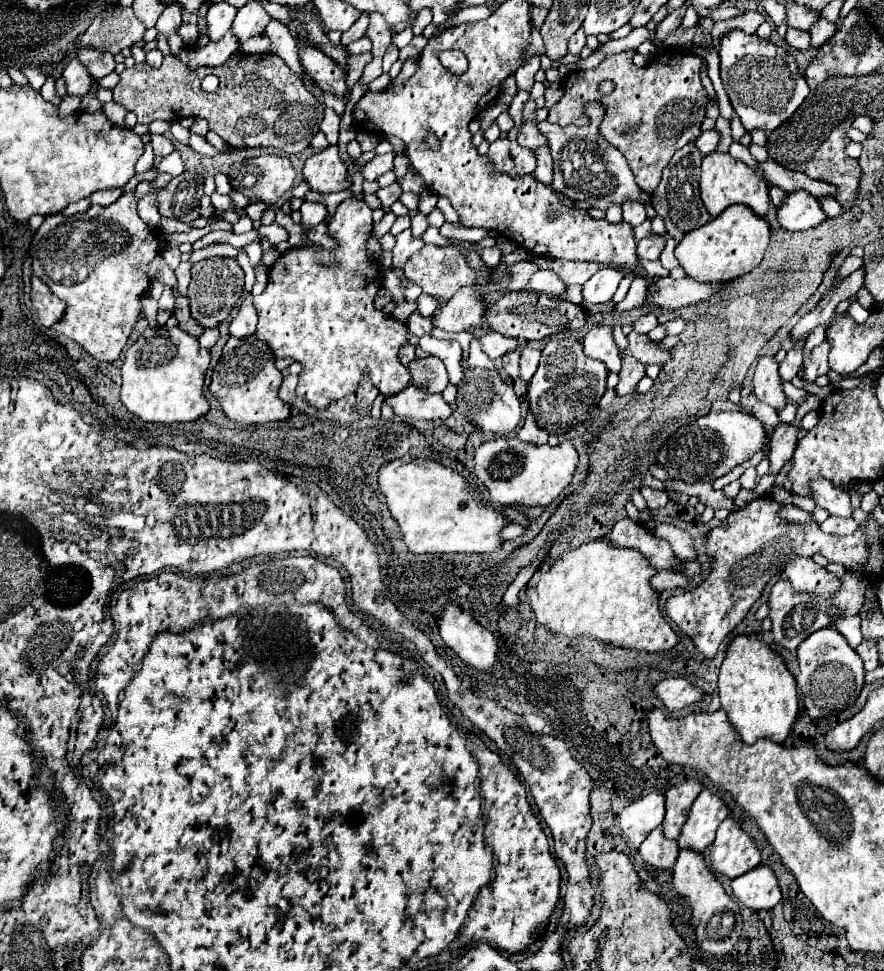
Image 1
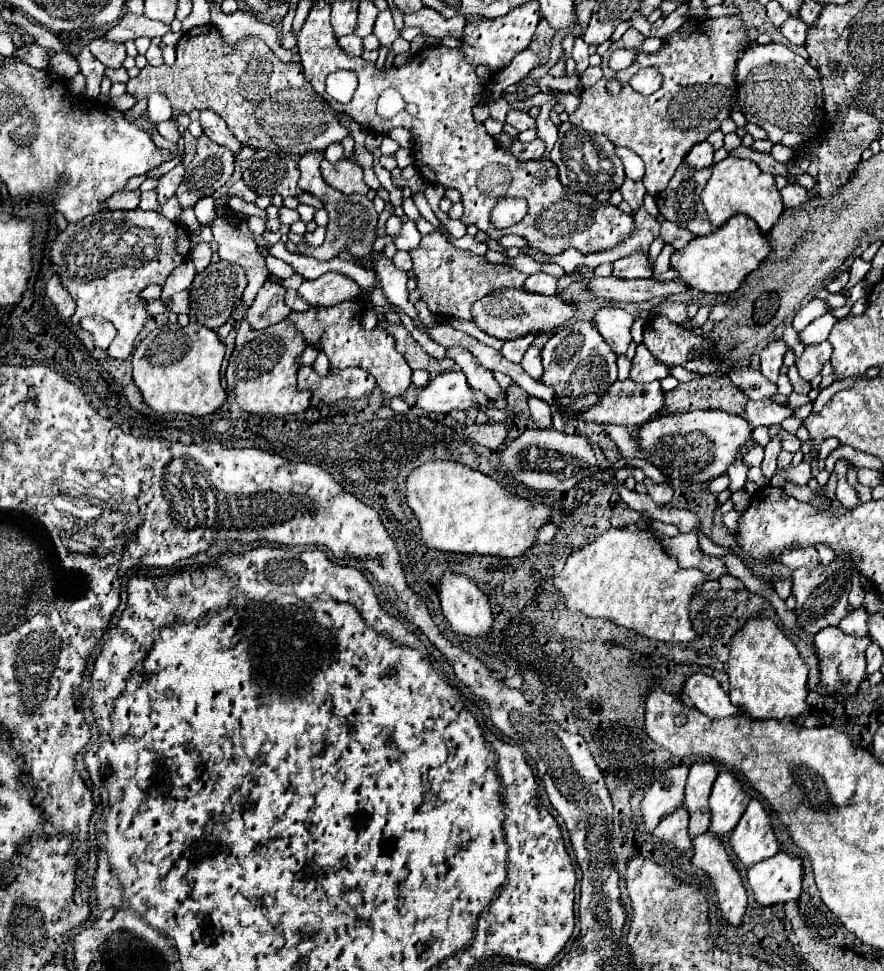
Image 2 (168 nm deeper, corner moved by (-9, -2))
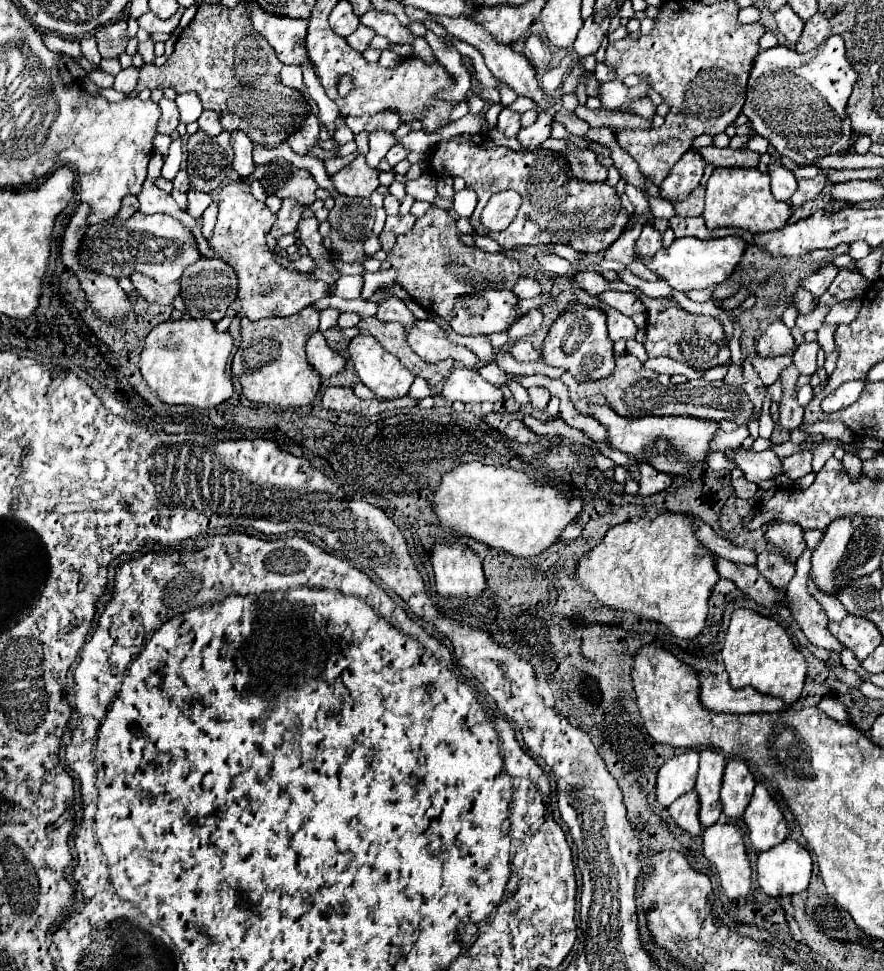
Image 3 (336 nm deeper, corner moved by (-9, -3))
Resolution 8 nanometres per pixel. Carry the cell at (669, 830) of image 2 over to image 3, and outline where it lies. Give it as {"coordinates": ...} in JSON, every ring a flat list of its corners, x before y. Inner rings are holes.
{"coordinates":[[694,790,686,792,684,796,680,796,668,806,668,814,672,816,672,820,694,838,702,834,702,826,698,820,698,806,700,804,698,804,698,796]]}

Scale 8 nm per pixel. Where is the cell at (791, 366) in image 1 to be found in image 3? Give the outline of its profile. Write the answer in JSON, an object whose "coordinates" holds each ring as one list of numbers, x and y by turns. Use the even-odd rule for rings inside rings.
{"coordinates":[[844,300,844,302,838,302,834,304,834,308,830,308,830,312,826,314,826,320,824,324,832,324,832,326,838,326,838,324,850,324,856,316,858,316,858,308,860,308,860,300]]}

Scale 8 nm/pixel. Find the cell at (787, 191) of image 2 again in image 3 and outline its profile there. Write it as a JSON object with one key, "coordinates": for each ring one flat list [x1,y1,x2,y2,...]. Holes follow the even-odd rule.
{"coordinates":[[774,160,768,168,770,168,770,178,772,178,772,194,782,200,782,202,788,202,790,196,796,192,798,184,796,184,796,178,790,170,786,170,784,166,778,164,780,160]]}

